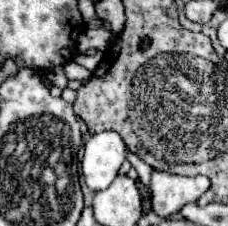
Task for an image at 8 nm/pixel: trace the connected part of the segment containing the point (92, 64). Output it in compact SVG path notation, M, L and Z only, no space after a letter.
M96 51L94 55L78 55L78 57L76 57L76 63L84 65L88 71L94 71L94 69L96 69L96 65L100 63L102 55L104 55L102 51Z

